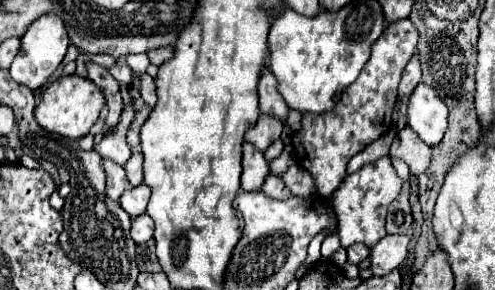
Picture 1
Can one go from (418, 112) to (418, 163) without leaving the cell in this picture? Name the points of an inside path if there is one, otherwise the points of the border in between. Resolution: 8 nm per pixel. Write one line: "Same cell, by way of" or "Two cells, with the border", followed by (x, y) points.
Two cells, with the border (406, 125), (409, 125), (409, 128), (412, 128), (421, 137), (421, 140), (425, 142), (425, 144), (428, 144), (430, 147), (432, 147)

